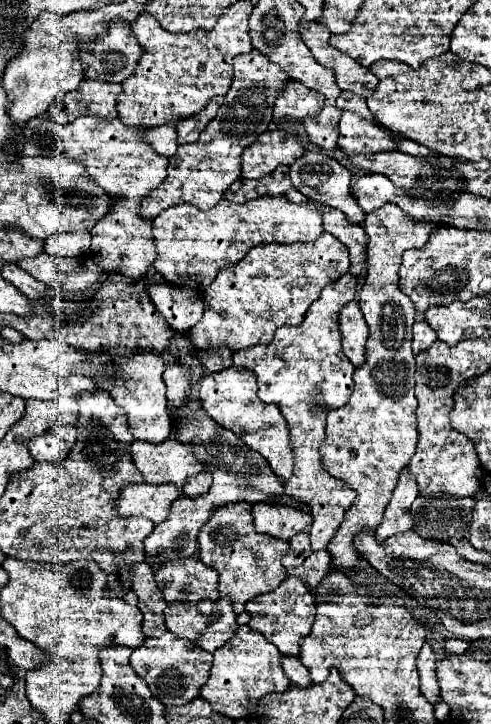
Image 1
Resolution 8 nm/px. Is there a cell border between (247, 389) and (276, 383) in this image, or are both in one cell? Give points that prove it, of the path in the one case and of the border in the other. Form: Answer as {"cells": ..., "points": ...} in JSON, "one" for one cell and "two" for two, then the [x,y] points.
{"cells":"two","points":[[232,366],[238,367],[240,370],[252,371],[257,378],[259,399],[265,403],[279,406],[285,421],[287,421],[295,461]]}

